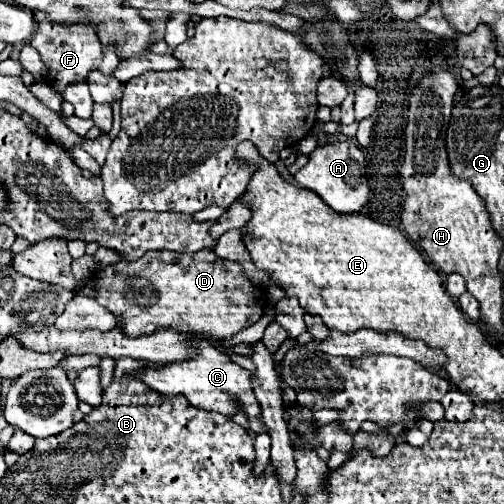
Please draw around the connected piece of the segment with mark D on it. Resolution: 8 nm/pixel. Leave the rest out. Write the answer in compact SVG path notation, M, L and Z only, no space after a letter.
M201 249L195 253L175 253L175 251L149 251L135 261L121 261L117 265L107 265L97 270L89 279L95 289L95 299L99 305L107 307L119 321L119 329L127 337L139 337L155 333L157 329L175 329L179 333L203 335L211 339L227 339L237 331L259 321L265 309L265 291L249 279L243 277L243 271L237 263L219 259L213 249Z

